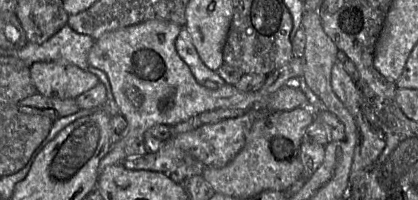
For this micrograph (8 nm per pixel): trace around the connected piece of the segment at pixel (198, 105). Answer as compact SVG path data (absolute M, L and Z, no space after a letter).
M154 19L109 31L97 39L88 52L88 65L102 70L109 79L113 93L113 105L127 121L125 133L114 141L110 151L99 164L99 173L107 166L119 164L126 158L125 148L138 138L143 138L148 128L165 124L175 126L188 122L201 113L219 108L239 110L262 109L268 111L288 111L298 107L308 107L306 95L295 85L284 85L272 94L260 91L239 91L234 85L224 84L217 89L209 89L198 83L188 65L178 55L175 41L183 26L176 23Z

